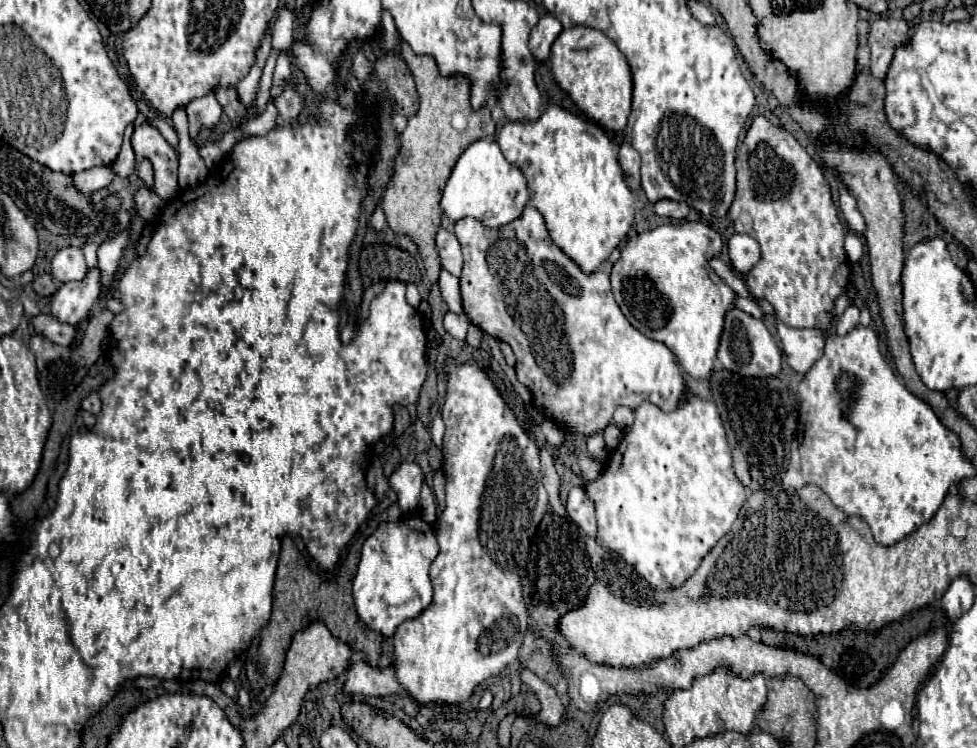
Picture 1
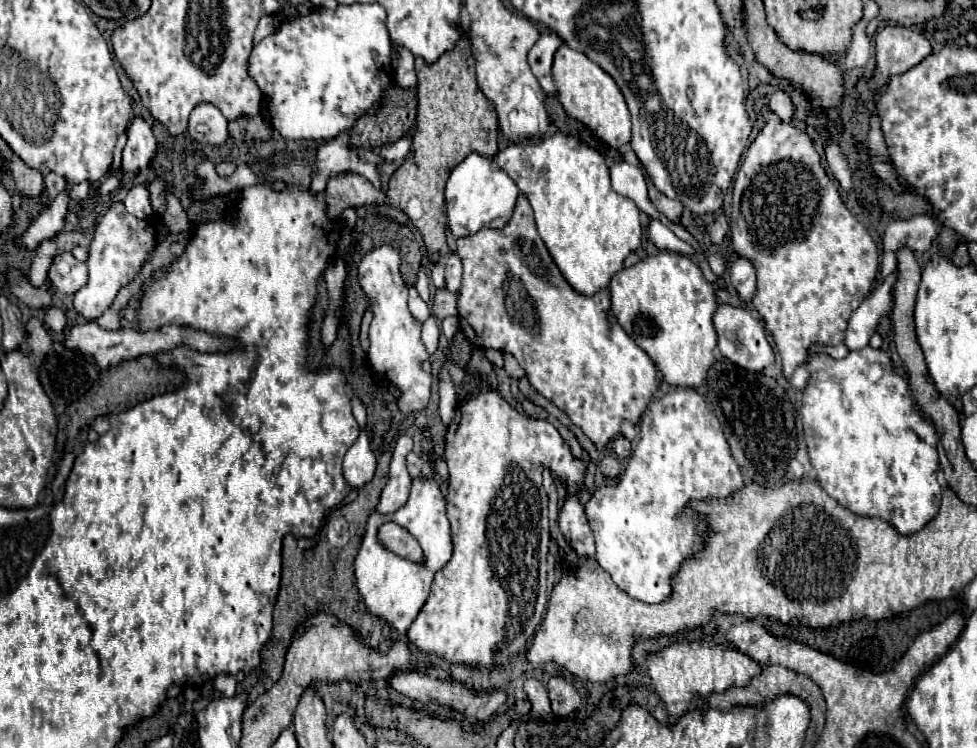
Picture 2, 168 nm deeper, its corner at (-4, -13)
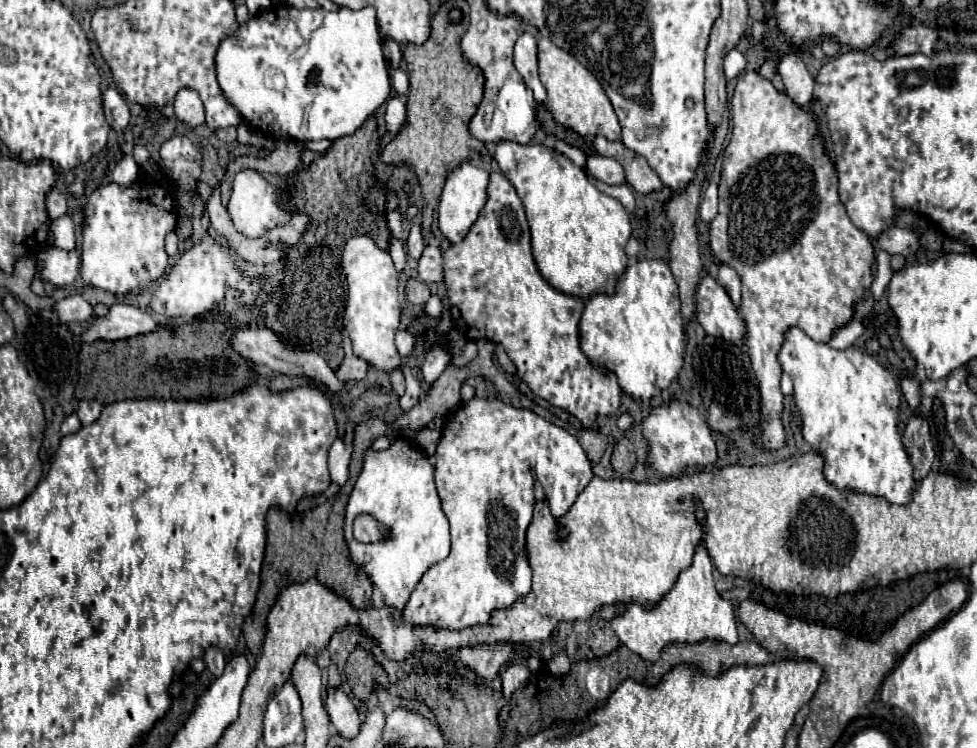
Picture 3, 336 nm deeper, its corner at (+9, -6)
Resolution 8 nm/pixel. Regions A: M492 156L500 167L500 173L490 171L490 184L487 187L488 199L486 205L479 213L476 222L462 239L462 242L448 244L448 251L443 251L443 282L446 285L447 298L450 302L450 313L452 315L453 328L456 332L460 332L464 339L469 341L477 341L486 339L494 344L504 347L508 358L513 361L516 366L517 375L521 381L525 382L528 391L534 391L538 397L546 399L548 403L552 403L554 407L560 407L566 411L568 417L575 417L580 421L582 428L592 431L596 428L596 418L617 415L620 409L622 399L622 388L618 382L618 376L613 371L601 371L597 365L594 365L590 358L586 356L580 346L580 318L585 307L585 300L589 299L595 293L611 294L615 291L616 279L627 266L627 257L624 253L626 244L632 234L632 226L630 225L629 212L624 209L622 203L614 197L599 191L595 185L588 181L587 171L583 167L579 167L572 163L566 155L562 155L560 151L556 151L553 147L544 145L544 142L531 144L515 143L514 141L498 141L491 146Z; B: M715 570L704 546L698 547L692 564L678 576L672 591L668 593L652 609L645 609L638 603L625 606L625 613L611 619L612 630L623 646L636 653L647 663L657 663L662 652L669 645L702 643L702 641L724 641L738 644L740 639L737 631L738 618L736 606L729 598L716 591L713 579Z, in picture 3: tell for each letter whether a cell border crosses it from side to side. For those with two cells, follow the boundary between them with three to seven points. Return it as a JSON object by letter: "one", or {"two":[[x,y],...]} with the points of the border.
{"A":{"two":[[500,172],[510,181],[523,206],[537,270],[558,290],[585,299]]},"B":"one"}

